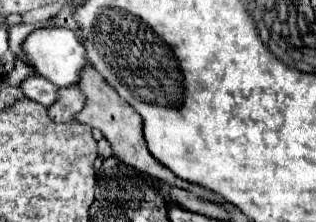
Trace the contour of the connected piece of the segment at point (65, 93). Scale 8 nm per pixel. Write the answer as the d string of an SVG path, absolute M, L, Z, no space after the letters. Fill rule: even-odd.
M71 85L71 87L59 89L59 99L47 111L55 123L69 123L83 109L83 103L85 103L83 91L79 91L77 85Z

